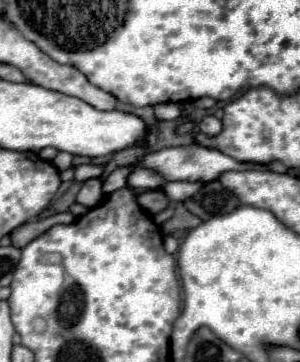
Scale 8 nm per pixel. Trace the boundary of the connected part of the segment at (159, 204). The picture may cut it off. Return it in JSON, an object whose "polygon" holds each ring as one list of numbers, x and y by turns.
{"polygon":[[144,191,136,195,136,201,140,205,142,211,146,211,148,215,156,215,160,211,164,211,168,207,168,199,164,197,162,191]]}

